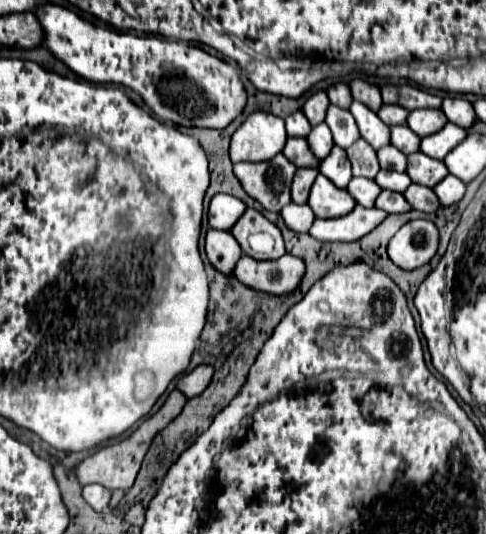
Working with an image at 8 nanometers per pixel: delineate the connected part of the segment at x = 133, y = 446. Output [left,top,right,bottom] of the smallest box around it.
[76,389,188,491]

